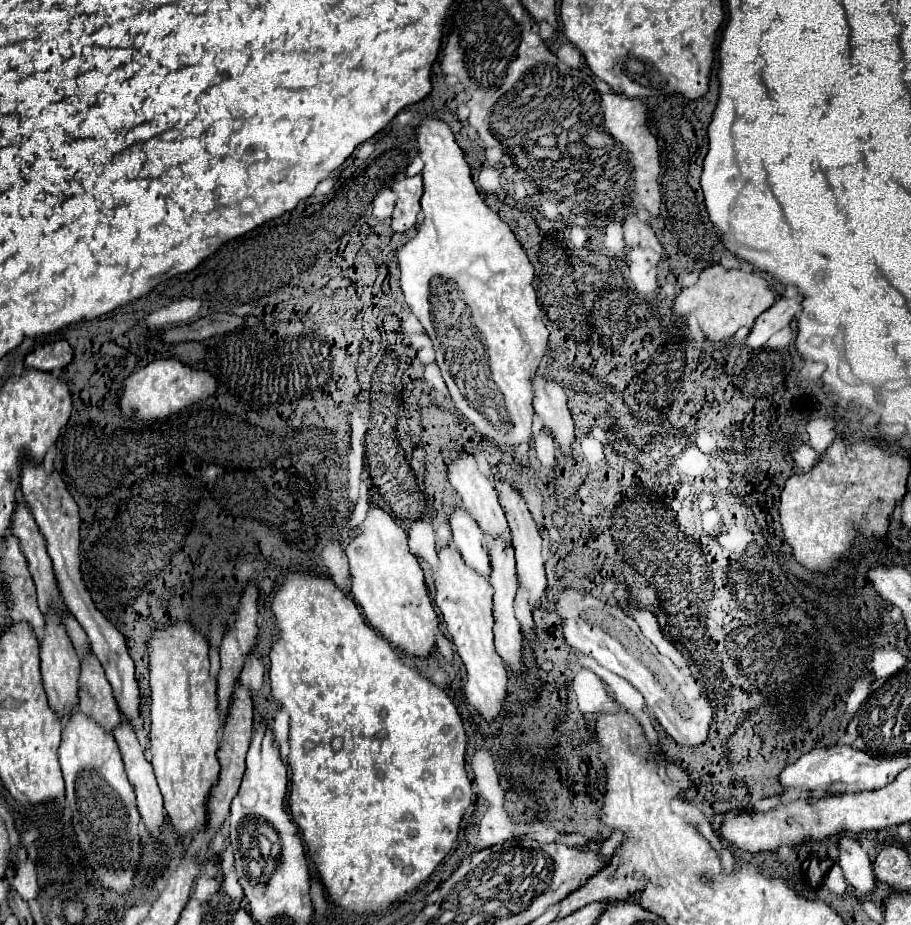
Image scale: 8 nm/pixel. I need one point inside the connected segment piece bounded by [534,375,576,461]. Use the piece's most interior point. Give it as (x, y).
(550, 400)

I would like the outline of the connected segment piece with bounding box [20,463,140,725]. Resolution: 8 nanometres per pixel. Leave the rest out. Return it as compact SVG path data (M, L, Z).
M26 463L22 467L22 479L20 479L20 489L26 497L26 503L32 507L34 519L40 527L40 531L46 537L46 545L48 545L48 555L54 563L54 571L56 571L56 579L58 579L58 587L62 593L62 599L68 607L68 611L78 619L78 623L84 627L90 645L92 645L92 653L96 655L96 659L102 663L104 671L106 671L106 679L110 681L112 689L114 689L114 697L120 705L122 715L126 717L126 721L130 721L132 725L140 723L140 695L138 695L138 683L134 677L134 661L128 653L126 647L126 639L124 635L94 607L90 593L86 591L84 583L82 583L82 575L80 575L80 559L78 559L78 547L80 547L80 515L78 515L78 505L74 503L74 499L70 497L70 493L66 491L66 487L62 485L62 479L58 473L44 473L42 465L34 465L34 463Z

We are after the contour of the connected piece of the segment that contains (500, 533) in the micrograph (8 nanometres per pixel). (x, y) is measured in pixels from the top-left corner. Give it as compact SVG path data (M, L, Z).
M462 453L456 461L452 461L450 465L450 473L448 479L452 483L452 487L456 489L458 497L462 499L462 507L474 517L474 521L478 523L478 527L492 539L502 539L510 545L512 537L510 537L510 529L508 529L508 521L504 517L504 511L498 503L498 495L494 491L494 485L488 481L488 477L484 473L480 473L478 463L474 461L474 457L470 457L468 453Z

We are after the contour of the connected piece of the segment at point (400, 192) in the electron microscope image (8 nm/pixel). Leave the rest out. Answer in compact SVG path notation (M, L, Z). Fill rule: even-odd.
M422 175L406 177L392 185L394 193L398 195L394 215L392 215L392 229L394 231L408 231L416 225L420 213L420 197L423 195Z

